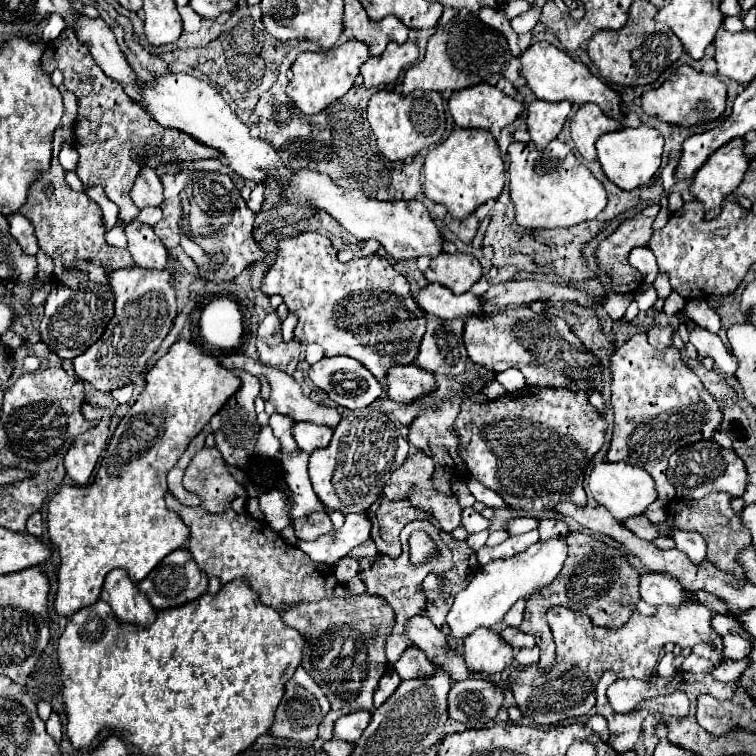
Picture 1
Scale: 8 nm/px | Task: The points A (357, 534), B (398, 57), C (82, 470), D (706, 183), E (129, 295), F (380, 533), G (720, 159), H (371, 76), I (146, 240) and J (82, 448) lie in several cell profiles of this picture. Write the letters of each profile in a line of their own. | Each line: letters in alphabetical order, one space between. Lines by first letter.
A
B H
C J
D G
E
F
I

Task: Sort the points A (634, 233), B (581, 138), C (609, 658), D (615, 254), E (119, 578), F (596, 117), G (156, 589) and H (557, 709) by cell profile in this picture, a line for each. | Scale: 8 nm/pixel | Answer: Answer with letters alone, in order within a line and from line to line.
A D
B F
C H
E
G

